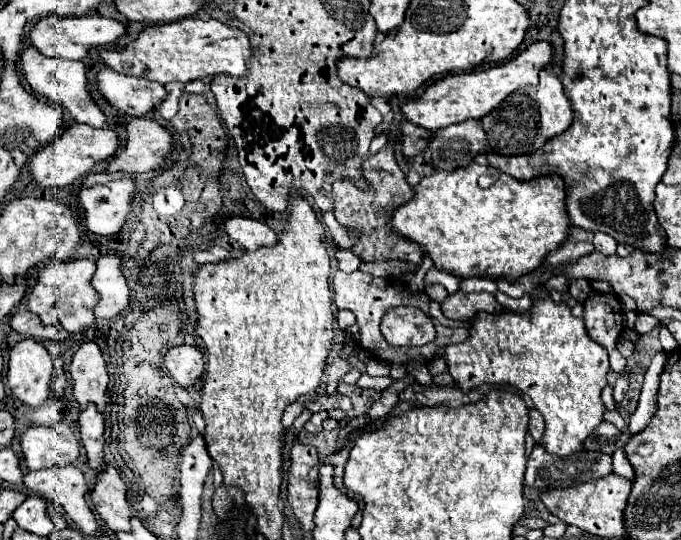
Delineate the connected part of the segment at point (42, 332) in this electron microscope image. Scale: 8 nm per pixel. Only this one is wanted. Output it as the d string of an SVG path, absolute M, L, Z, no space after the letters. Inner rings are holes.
M19 311L11 317L11 327L25 335L25 337L33 337L37 341L41 339L69 339L69 333L63 331L63 327L53 327L53 325L45 325L35 313L29 311Z

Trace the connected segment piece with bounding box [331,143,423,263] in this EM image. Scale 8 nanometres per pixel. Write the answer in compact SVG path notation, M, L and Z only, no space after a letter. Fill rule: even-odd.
M389 143L387 147L383 147L383 151L371 155L363 163L363 175L371 183L371 191L367 191L367 193L357 191L355 185L351 185L351 181L335 181L333 191L331 191L331 199L335 205L333 213L335 213L337 221L341 225L361 233L359 243L351 251L361 261L399 259L399 261L407 261L407 263L419 263L423 259L423 247L419 243L413 243L411 239L407 239L403 235L397 235L391 227L391 219L393 219L395 209L407 201L411 201L415 195L415 191L409 187L405 173L401 171L401 167L395 159L393 143Z

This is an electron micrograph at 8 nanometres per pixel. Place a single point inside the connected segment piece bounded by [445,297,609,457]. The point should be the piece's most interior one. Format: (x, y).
(546, 354)

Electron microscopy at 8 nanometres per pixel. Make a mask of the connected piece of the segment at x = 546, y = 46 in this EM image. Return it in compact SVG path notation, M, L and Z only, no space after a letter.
M537 41L529 45L525 51L521 51L509 63L479 73L459 73L459 75L447 75L439 79L419 99L403 103L401 111L409 121L429 131L437 131L467 119L481 119L483 115L499 107L499 103L503 103L507 95L515 93L521 87L535 85L539 79L539 71L551 65L551 61L553 61L553 45L549 41Z

